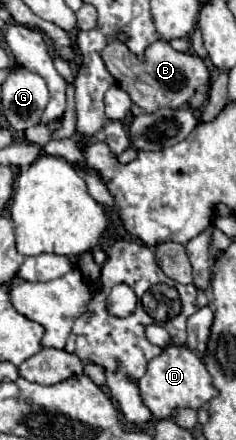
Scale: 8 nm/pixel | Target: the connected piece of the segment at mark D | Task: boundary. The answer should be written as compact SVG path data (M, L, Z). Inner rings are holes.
M167 346L161 356L153 358L149 362L147 374L139 380L139 390L143 396L143 402L151 408L153 416L157 420L171 418L175 408L201 408L205 406L211 398L217 396L217 388L211 382L211 376L201 362L201 358L189 350L187 346Z

